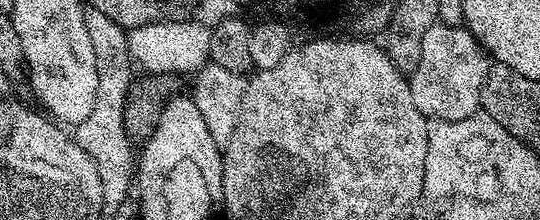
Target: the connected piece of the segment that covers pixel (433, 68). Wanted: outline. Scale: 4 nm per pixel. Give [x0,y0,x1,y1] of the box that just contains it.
[409,21,490,123]

